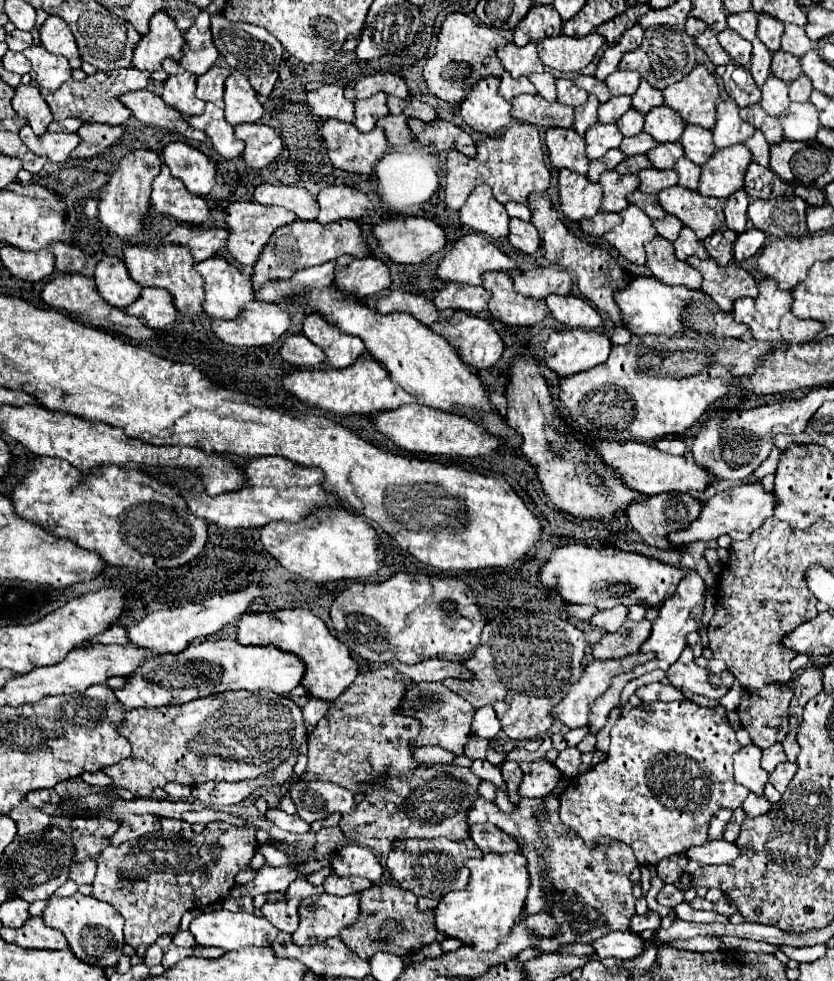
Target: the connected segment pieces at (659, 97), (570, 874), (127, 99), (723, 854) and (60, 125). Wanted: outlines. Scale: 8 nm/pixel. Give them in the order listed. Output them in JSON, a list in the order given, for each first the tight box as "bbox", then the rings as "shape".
[{"bbox":[632,81,664,113],"shape":[[[640,81],[638,91],[632,95],[632,107],[640,113],[648,113],[652,107],[660,107],[664,103],[664,95],[660,89],[654,89],[648,81]]]},{"bbox":[468,795,638,951],"shape":[[[556,795],[544,799],[522,799],[512,813],[500,811],[494,803],[482,797],[476,799],[468,813],[468,823],[492,823],[504,833],[514,835],[522,845],[532,875],[524,917],[536,911],[548,911],[560,923],[560,935],[552,941],[540,943],[538,949],[556,951],[564,943],[592,943],[612,931],[630,931],[630,921],[636,915],[630,873],[638,865],[632,847],[620,841],[602,839],[600,849],[588,851],[580,835],[560,821]]]},{"bbox":[120,91,206,141],"shape":[[[132,91],[132,93],[124,93],[120,97],[120,103],[144,125],[156,125],[156,127],[164,127],[172,133],[180,133],[188,139],[196,139],[196,141],[204,141],[206,135],[198,129],[192,129],[184,115],[180,115],[180,111],[172,111],[172,107],[168,107],[166,103],[162,103],[162,99],[150,91]]]},{"bbox":[684,841,740,873],"shape":[[[708,841],[700,847],[690,847],[686,851],[690,863],[686,865],[684,871],[694,873],[702,865],[720,865],[720,863],[730,863],[740,855],[740,847],[730,841]]]},{"bbox":[48,117,82,133],"shape":[[[70,117],[70,119],[64,119],[64,121],[52,121],[50,127],[48,127],[48,131],[68,131],[68,133],[76,133],[80,127],[82,127],[82,119]]]}]

